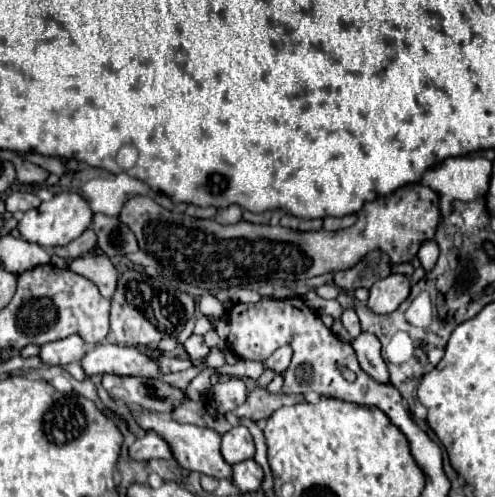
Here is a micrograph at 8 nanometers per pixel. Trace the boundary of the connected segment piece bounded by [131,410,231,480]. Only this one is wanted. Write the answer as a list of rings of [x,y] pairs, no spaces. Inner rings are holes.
[[[131,410],[131,416],[137,420],[137,424],[143,430],[157,432],[169,444],[169,448],[171,448],[171,452],[173,452],[173,456],[181,468],[195,470],[195,472],[201,472],[201,474],[207,474],[213,478],[225,478],[225,480],[231,478],[231,466],[223,460],[223,456],[219,452],[221,436],[215,430],[193,426],[193,424],[183,424],[177,420],[165,420],[159,414],[147,412],[147,410]]]

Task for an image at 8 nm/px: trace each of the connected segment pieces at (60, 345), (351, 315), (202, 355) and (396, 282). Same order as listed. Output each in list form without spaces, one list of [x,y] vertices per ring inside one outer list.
[[[79,336],[63,338],[59,342],[49,342],[41,346],[39,358],[47,366],[67,366],[71,362],[79,362],[85,354],[85,344]]]
[[[345,308],[343,314],[341,314],[341,322],[345,326],[345,330],[349,332],[351,338],[357,338],[361,334],[361,326],[359,326],[359,318],[357,318],[357,312],[353,308]]]
[[[191,336],[185,344],[185,350],[187,350],[187,354],[189,354],[189,358],[193,360],[193,362],[201,362],[201,360],[205,360],[207,358],[207,354],[209,354],[209,346],[203,342],[203,336]]]
[[[391,274],[369,290],[369,308],[375,314],[389,314],[397,310],[397,306],[409,296],[411,284],[403,274]]]

